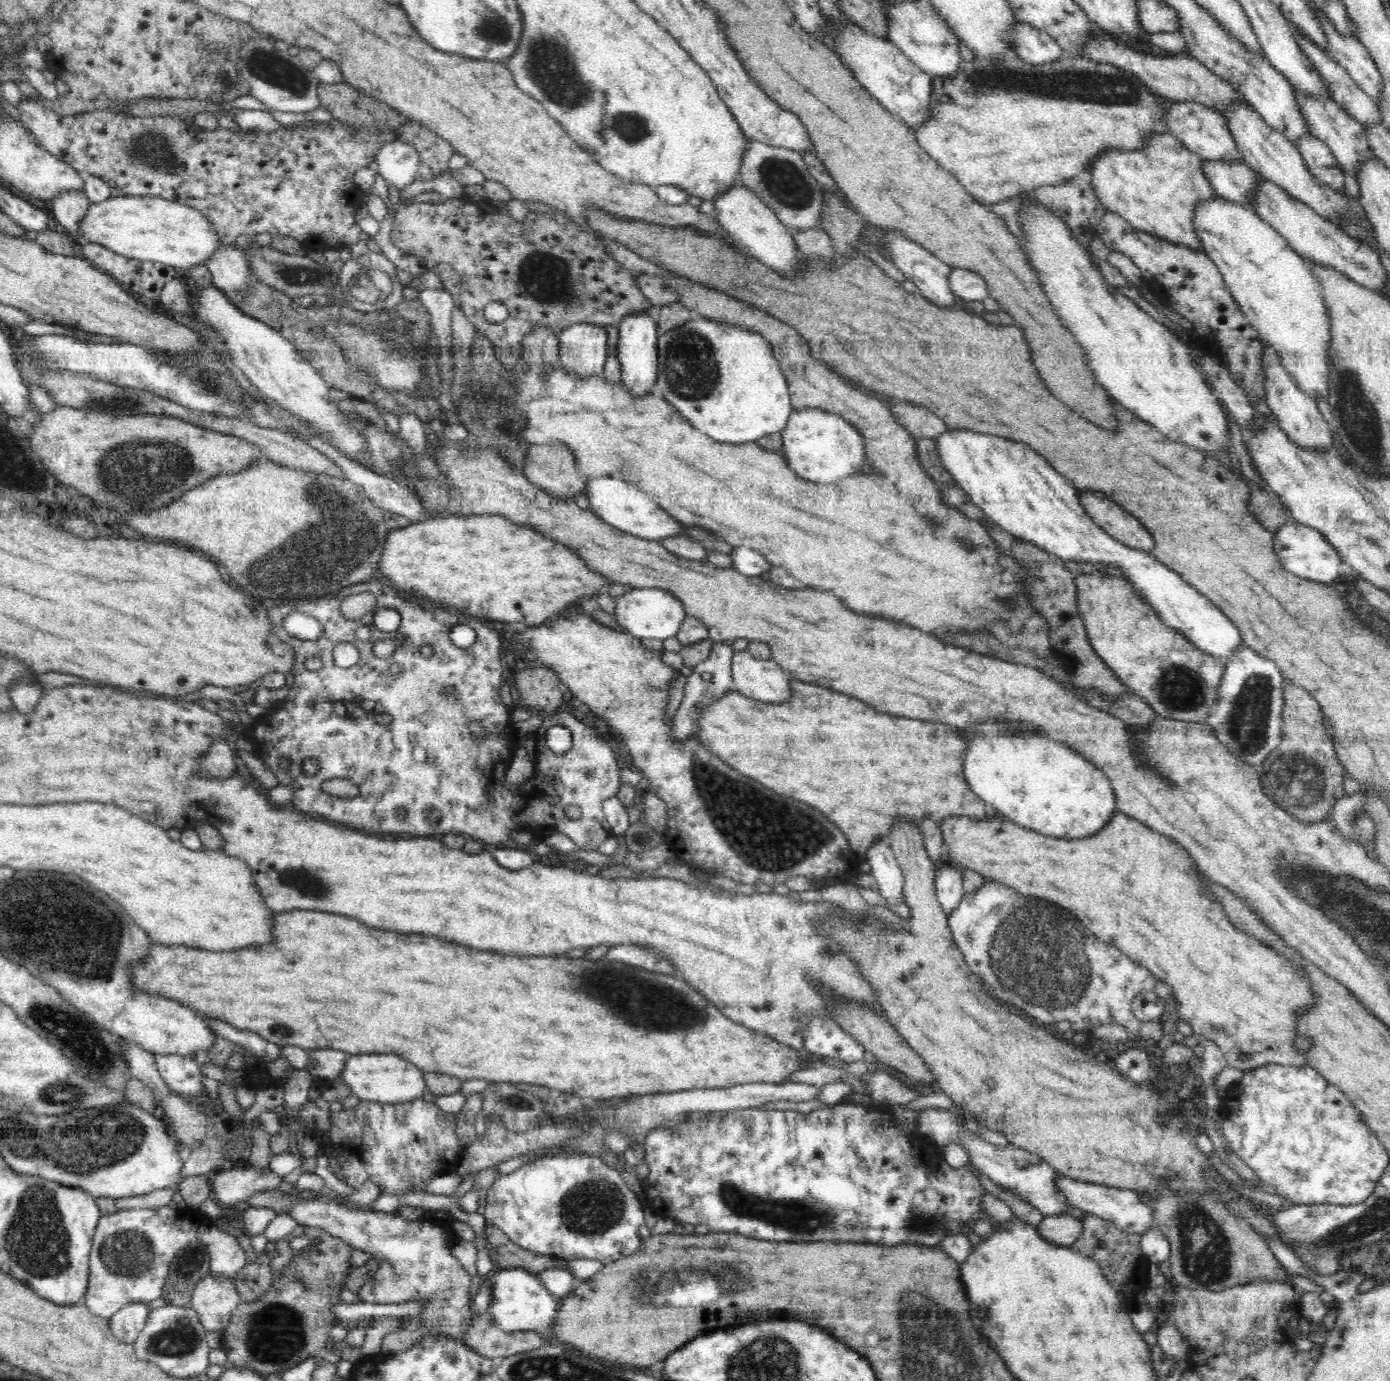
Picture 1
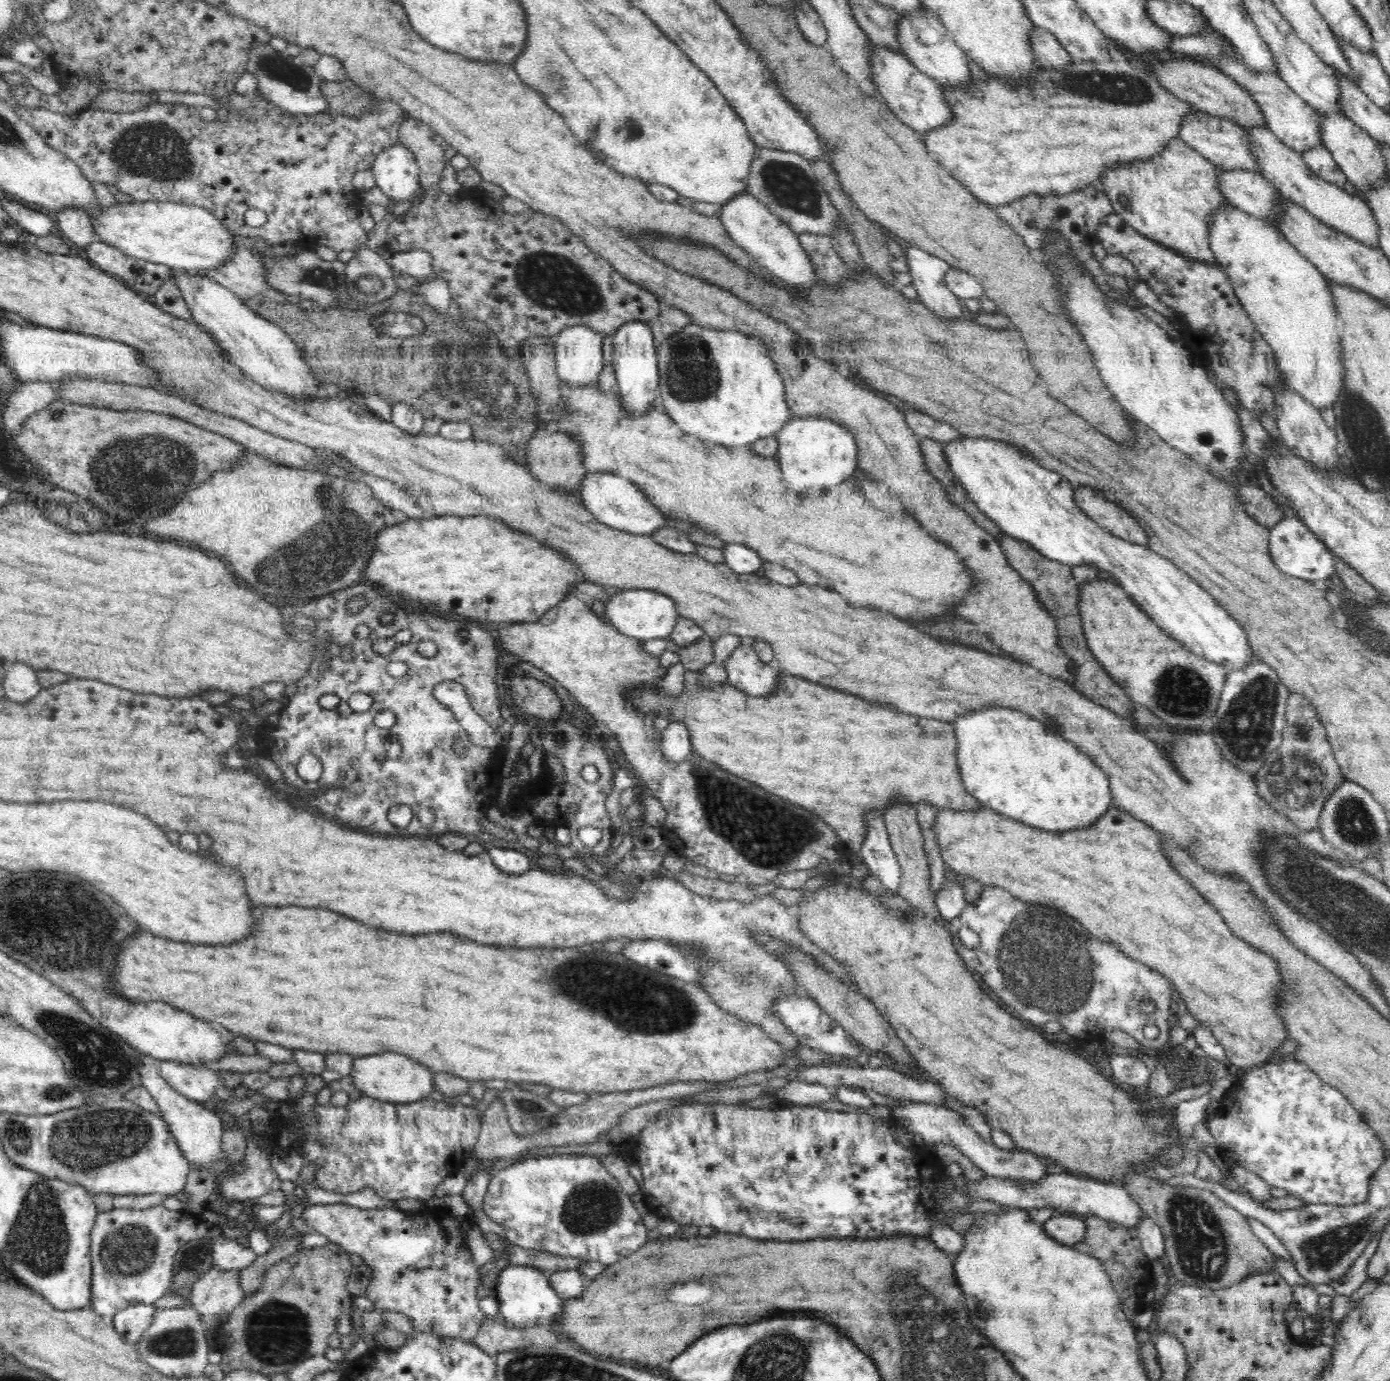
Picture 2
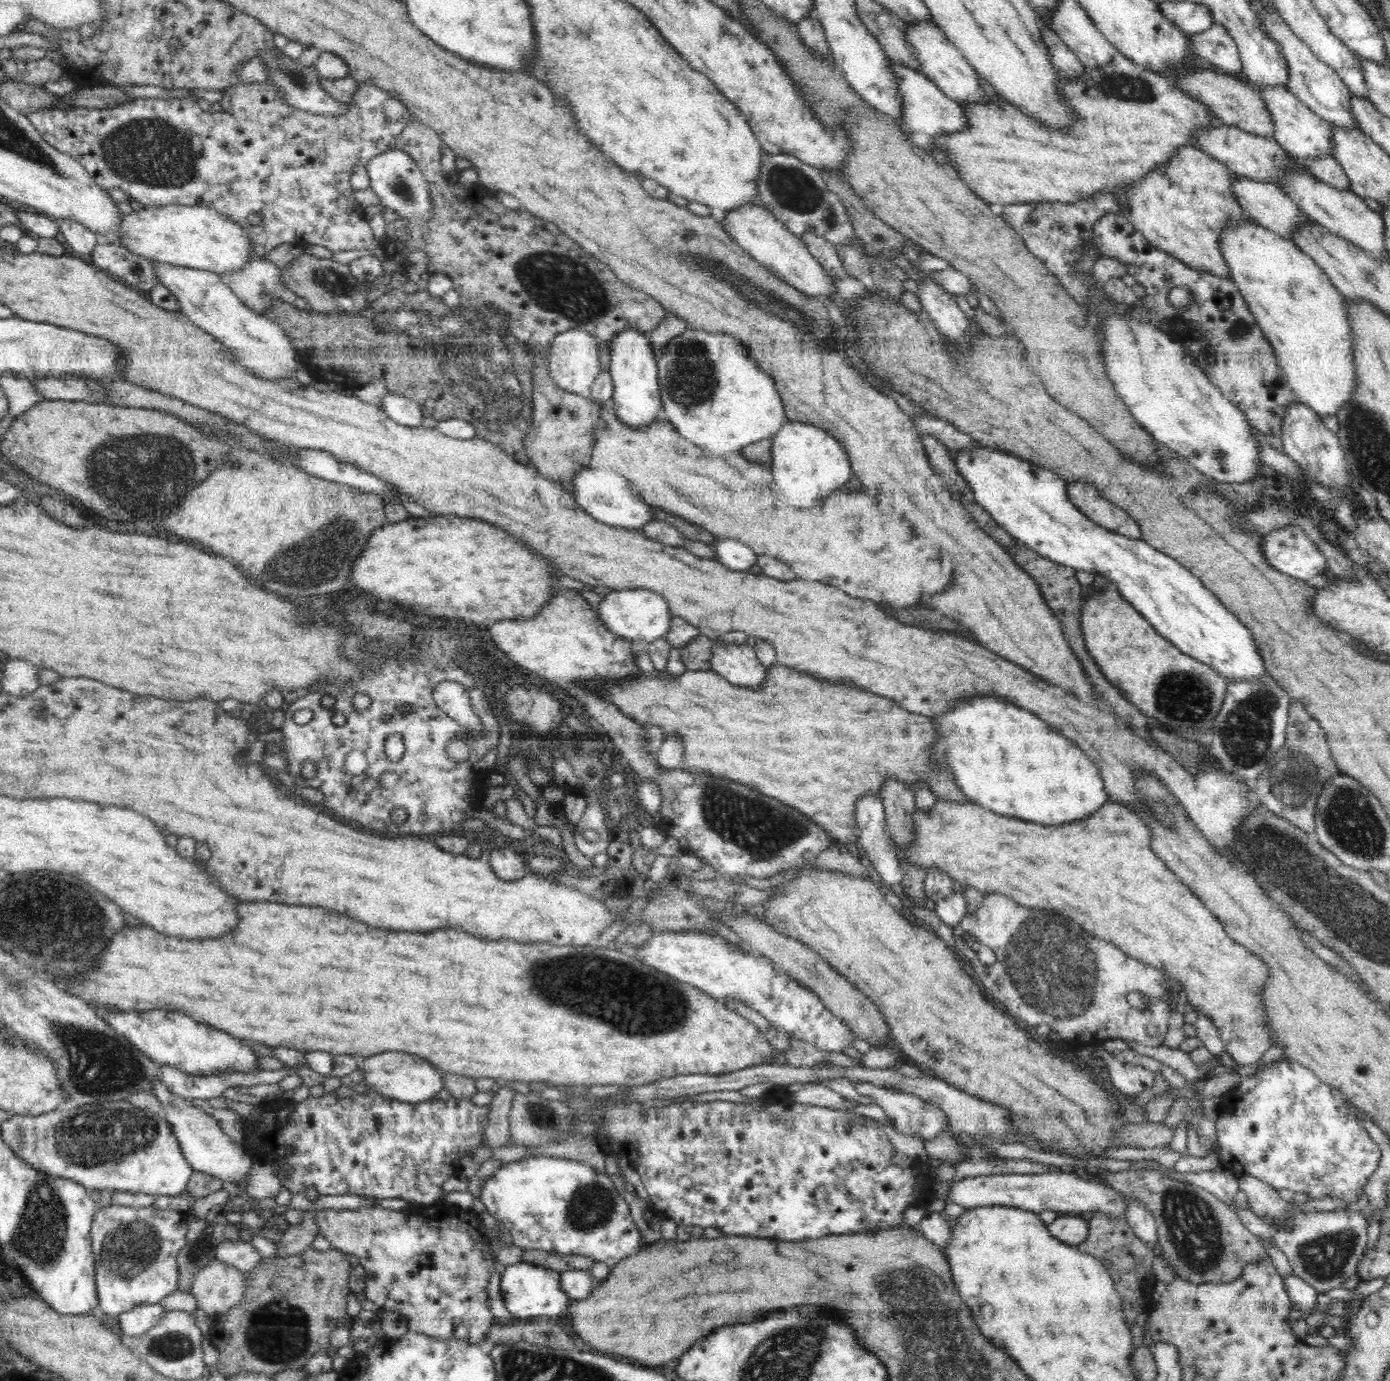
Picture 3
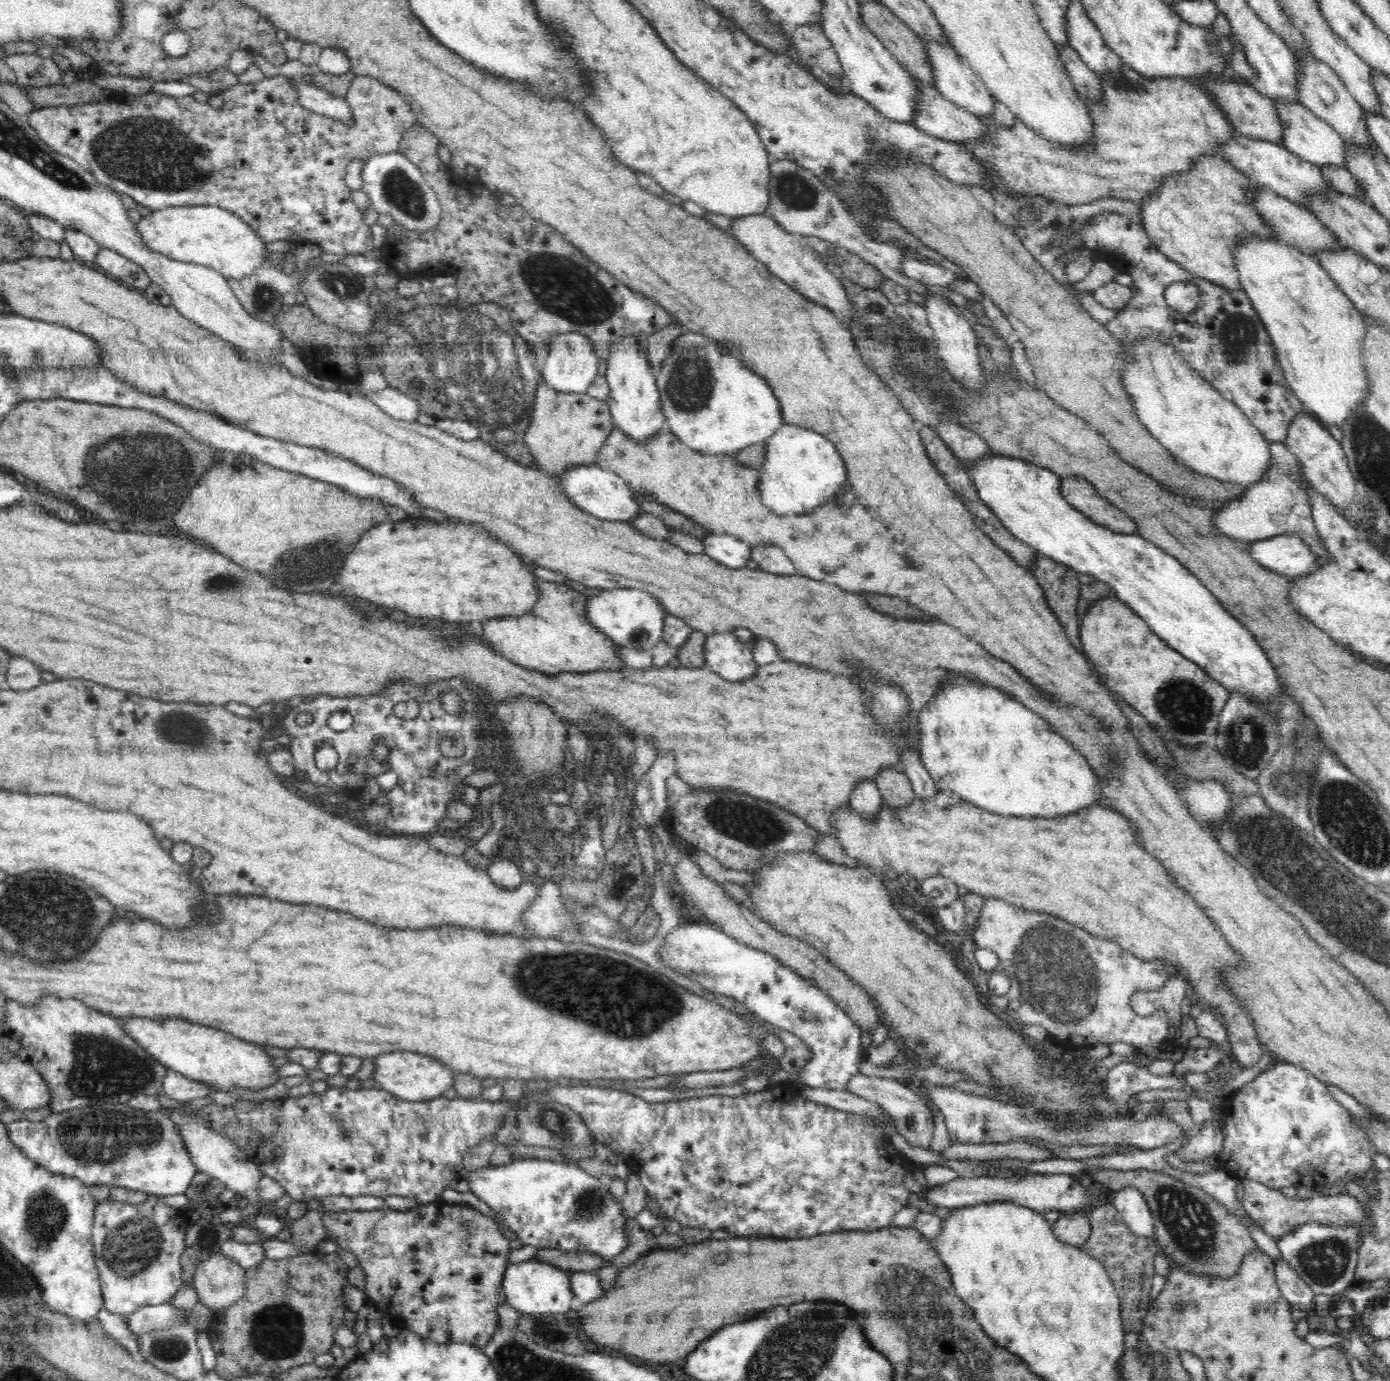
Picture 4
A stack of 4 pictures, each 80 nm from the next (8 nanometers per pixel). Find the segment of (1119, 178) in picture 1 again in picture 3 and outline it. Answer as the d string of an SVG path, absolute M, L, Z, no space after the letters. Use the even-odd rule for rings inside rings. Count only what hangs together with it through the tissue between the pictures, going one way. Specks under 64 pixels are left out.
M1180 146L1178 150L1176 150L1176 154L1166 162L1166 164L1160 164L1160 166L1156 166L1152 172L1148 172L1142 180L1138 180L1138 182L1134 182L1134 184L1130 184L1128 188L1118 188L1116 192L1113 194L1116 195L1117 200L1121 204L1121 208L1123 210L1120 214L1123 214L1125 218L1148 240L1148 242L1157 248L1158 250L1163 250L1172 256L1175 256L1178 261L1184 263L1184 265L1190 267L1190 269L1194 268L1198 271L1204 271L1206 273L1210 273L1210 275L1217 276L1218 278L1230 278L1231 270L1229 270L1229 264L1227 264L1227 260L1225 260L1224 255L1222 255L1222 251L1220 251L1220 243L1218 241L1221 240L1221 235L1223 231L1233 223L1246 223L1247 220L1251 220L1248 218L1246 213L1244 213L1243 209L1240 207L1240 204L1237 202L1237 199L1234 197L1234 191L1232 191L1232 172L1228 170L1228 167L1221 163L1220 161L1210 157L1208 153L1200 150L1196 146Z

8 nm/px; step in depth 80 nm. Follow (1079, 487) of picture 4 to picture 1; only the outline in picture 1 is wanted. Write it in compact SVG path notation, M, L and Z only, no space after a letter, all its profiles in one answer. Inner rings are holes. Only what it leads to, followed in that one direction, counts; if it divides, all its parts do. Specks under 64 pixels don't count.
M1090 491L1086 494L1081 492L1079 501L1090 518L1114 539L1146 552L1154 548L1155 542L1150 531L1116 502L1106 500Z

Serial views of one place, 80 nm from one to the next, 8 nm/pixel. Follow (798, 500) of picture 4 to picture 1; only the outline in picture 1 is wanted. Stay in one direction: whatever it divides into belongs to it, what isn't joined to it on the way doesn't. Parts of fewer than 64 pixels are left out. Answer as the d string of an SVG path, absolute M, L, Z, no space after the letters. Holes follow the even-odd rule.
M819 408L794 409L784 430L781 430L782 452L792 472L802 480L830 484L860 470L865 462L864 443L857 428L845 417Z

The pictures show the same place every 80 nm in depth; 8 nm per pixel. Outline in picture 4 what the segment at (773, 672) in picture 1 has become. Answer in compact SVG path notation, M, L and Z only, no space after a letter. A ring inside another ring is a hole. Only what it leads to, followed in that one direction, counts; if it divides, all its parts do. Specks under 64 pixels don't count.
M733 631L706 635L703 653L707 668L729 682L754 678L759 667L753 661L751 645L740 641Z

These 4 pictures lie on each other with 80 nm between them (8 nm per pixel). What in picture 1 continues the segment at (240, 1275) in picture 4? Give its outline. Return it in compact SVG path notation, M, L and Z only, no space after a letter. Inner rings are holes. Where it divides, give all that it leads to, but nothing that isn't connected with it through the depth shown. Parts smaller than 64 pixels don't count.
M216 1274L202 1278L194 1286L191 1297L191 1306L208 1332L228 1326L233 1310L241 1304L234 1281L228 1277L216 1277Z

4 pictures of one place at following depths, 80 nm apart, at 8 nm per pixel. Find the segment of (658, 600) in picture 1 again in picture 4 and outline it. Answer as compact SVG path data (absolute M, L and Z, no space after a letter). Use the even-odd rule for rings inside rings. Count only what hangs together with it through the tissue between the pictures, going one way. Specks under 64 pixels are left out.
M617 588L603 590L589 597L586 605L589 623L619 646L634 650L651 650L661 639L667 613L661 603L645 590Z

